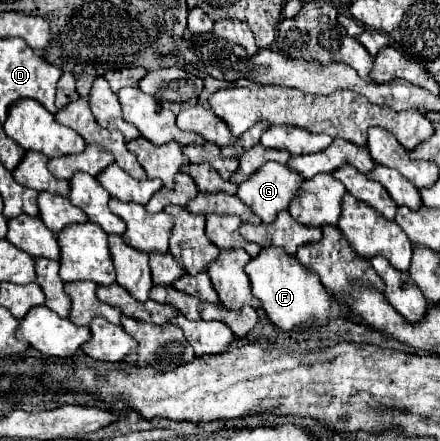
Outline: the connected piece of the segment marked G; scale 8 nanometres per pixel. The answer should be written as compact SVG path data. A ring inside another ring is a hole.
M266 162L262 170L256 170L238 186L238 196L260 216L262 222L270 224L280 210L288 208L290 198L296 196L302 182L304 178L294 174L290 166Z

